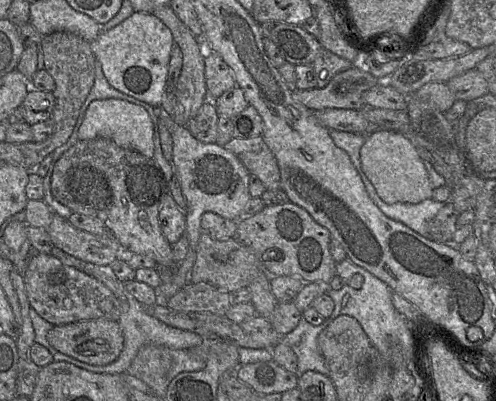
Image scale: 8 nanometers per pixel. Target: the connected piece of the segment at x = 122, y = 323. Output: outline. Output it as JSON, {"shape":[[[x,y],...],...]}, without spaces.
{"shape":[[[57,248],[56,258],[58,258],[65,265],[72,266],[102,282],[107,286],[111,292],[116,296],[120,304],[120,317],[118,320],[119,326],[123,334],[123,350],[120,353],[119,357],[107,365],[89,365],[87,363],[81,362],[77,359],[74,359],[70,356],[67,356],[55,348],[53,348],[48,342],[46,336],[47,333],[54,327],[51,323],[43,319],[33,308],[30,307],[29,317],[31,319],[34,332],[35,332],[35,343],[38,343],[48,351],[57,357],[57,362],[66,362],[70,363],[78,368],[84,369],[86,371],[96,373],[96,374],[121,374],[127,372],[130,364],[138,353],[139,349],[148,344],[165,346],[170,349],[190,349],[197,346],[201,346],[204,343],[204,340],[197,334],[177,329],[171,326],[166,325],[162,321],[153,317],[147,308],[145,308],[140,302],[138,302],[125,288],[125,283],[120,281],[112,271],[109,265],[97,265],[89,263],[78,259],[70,254],[65,253],[61,249]]]}

